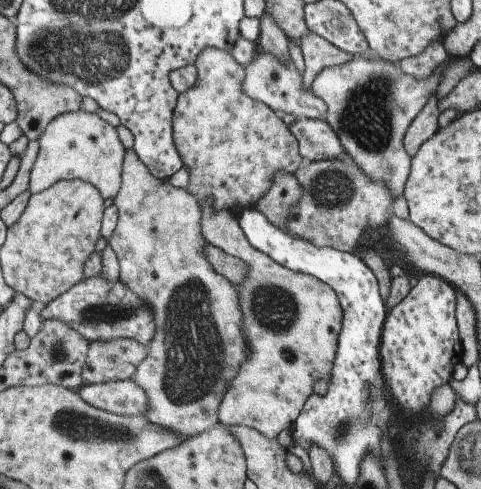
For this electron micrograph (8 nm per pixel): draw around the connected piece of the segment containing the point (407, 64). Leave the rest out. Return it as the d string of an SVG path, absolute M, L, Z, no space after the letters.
M432 43L418 56L402 59L398 66L408 75L414 75L417 79L427 79L437 71L448 56L442 43Z

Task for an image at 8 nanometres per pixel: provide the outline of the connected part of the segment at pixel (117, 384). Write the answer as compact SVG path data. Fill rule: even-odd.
M134 380L84 384L78 392L84 402L115 415L137 417L149 410L146 391Z

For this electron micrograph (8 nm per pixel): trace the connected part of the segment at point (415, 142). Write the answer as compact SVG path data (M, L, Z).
M428 97L427 103L414 117L403 138L406 152L413 156L426 140L439 129L438 116L441 113L438 108L436 97Z

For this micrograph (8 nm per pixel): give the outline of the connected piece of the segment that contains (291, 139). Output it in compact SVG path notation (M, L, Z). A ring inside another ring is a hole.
M208 47L195 62L197 81L186 92L179 93L173 112L173 141L184 164L189 168L190 182L186 190L198 200L213 200L219 211L236 206L255 208L255 202L268 190L274 172L295 173L305 161L299 153L299 142L281 119L267 104L250 98L243 91L245 70L231 52Z

